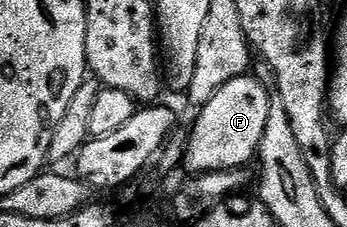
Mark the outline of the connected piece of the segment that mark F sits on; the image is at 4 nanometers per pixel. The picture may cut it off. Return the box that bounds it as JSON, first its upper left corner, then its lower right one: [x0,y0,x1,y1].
[183,75,269,175]

